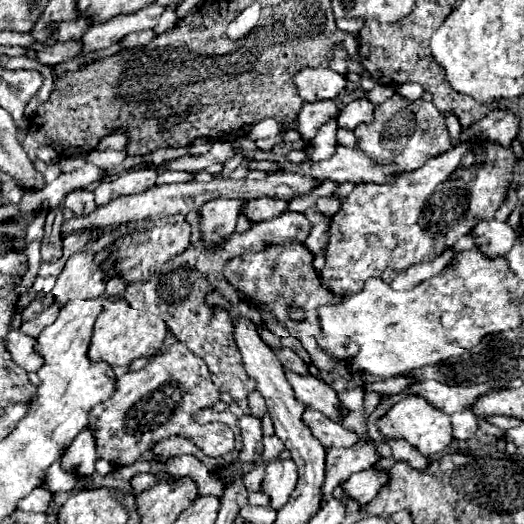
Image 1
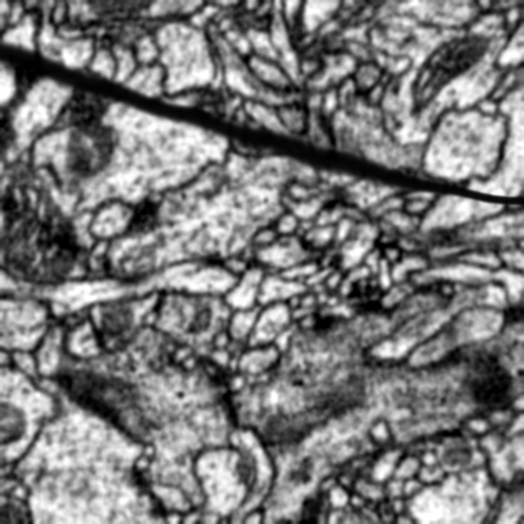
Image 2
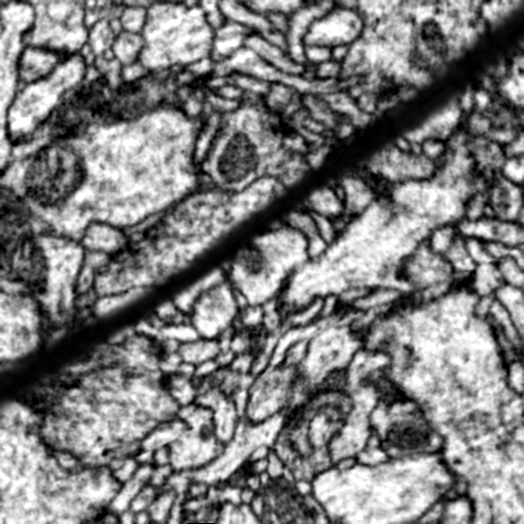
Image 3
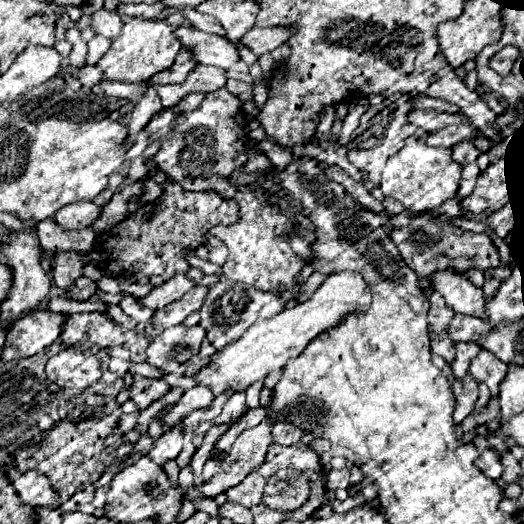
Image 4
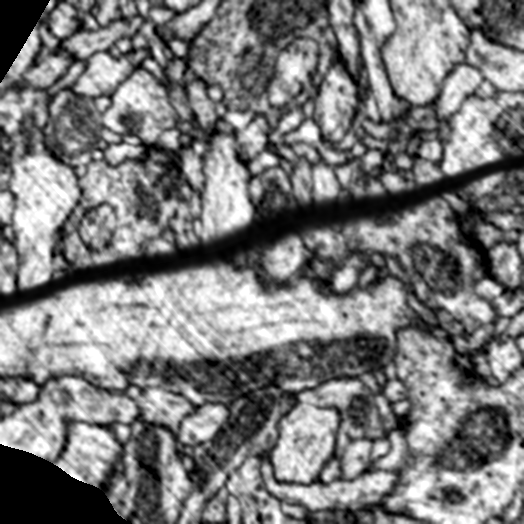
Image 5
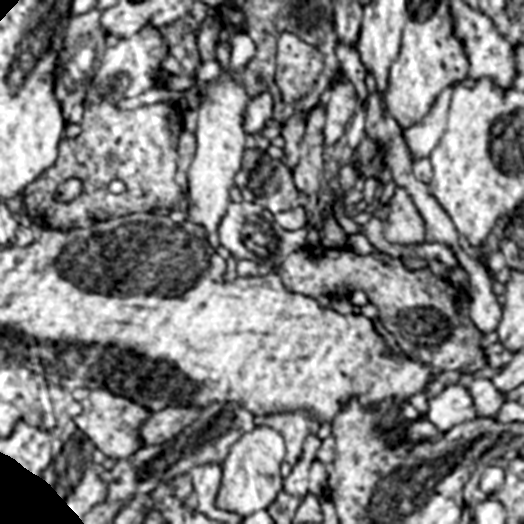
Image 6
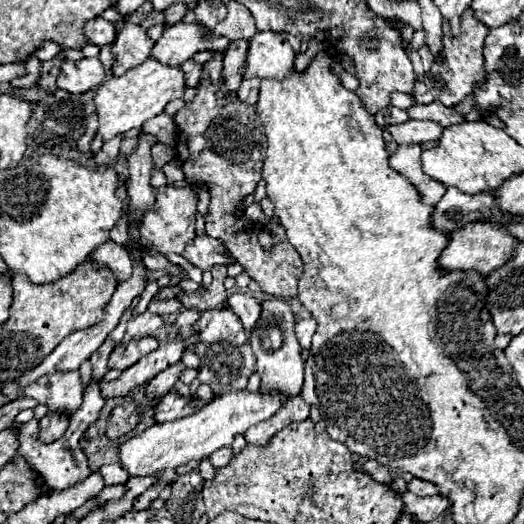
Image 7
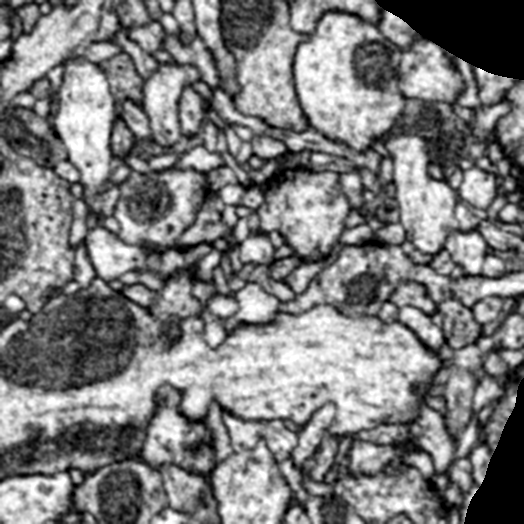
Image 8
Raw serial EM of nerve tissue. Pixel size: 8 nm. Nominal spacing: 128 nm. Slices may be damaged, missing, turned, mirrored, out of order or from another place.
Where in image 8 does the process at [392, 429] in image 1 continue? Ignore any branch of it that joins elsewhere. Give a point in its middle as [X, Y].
[427, 204]

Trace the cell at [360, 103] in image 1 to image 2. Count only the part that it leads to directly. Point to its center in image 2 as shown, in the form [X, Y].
[240, 327]

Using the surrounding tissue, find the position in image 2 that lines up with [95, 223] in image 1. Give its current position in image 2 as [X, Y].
[488, 227]

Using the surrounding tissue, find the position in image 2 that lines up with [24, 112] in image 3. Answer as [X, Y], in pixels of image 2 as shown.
[38, 100]

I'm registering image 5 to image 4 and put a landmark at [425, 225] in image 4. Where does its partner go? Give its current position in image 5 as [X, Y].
[261, 428]

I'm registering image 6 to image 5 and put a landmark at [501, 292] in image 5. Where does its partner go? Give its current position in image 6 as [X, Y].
[473, 354]

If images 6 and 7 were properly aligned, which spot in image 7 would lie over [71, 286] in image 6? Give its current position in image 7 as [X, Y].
[434, 420]

